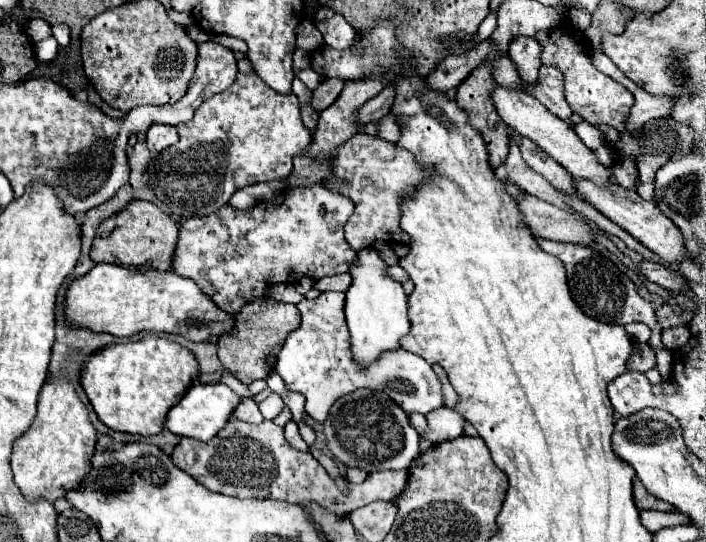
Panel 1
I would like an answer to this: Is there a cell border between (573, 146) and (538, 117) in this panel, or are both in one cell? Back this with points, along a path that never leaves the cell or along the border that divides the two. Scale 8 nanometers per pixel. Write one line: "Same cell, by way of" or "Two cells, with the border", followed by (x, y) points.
Same cell, by way of (557, 132)

